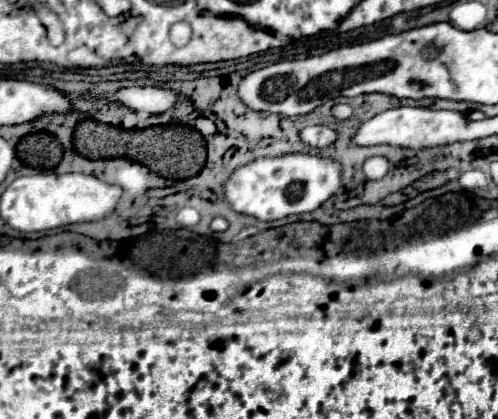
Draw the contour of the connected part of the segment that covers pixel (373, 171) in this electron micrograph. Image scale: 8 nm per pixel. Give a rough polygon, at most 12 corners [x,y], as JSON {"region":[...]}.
{"region":[[373,156],[363,164],[369,180],[383,178],[389,170],[389,160]]}

